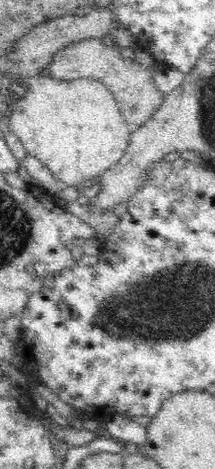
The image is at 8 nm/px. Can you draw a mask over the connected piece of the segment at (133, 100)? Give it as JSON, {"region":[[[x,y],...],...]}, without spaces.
{"region":[[[98,37],[82,39],[62,48],[46,67],[45,74],[61,81],[90,79],[104,83],[112,91],[122,117],[132,128],[144,125],[164,101],[164,94],[156,86],[152,69],[136,59],[123,57],[116,46],[106,45]]]}

